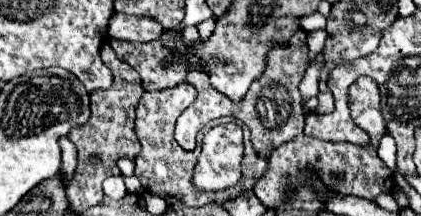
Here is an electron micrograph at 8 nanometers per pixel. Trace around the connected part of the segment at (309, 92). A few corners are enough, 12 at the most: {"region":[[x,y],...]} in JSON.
{"region":[[317,55],[299,89],[303,101],[317,95],[317,77],[323,55]]}

